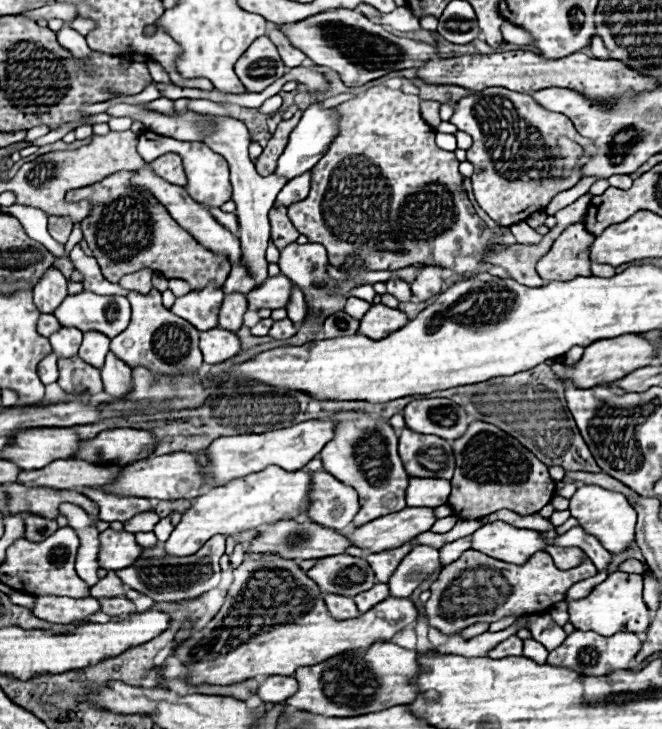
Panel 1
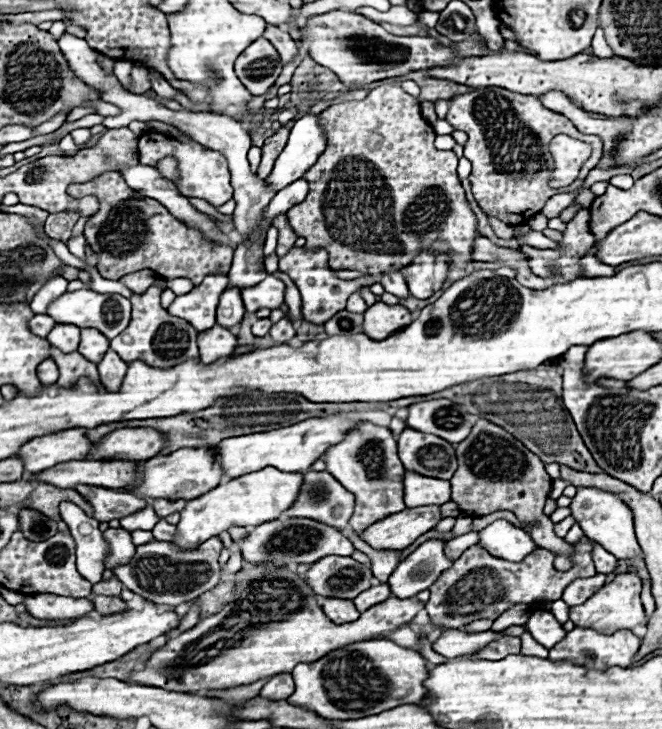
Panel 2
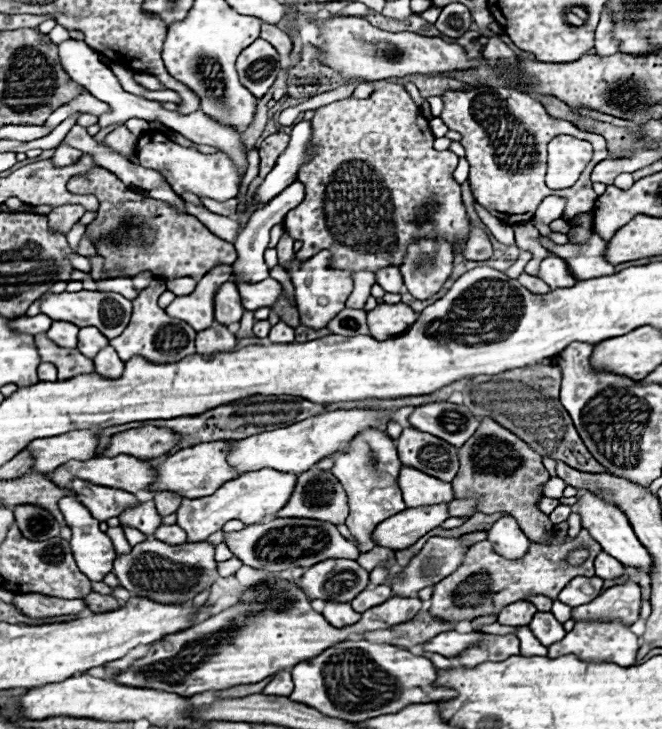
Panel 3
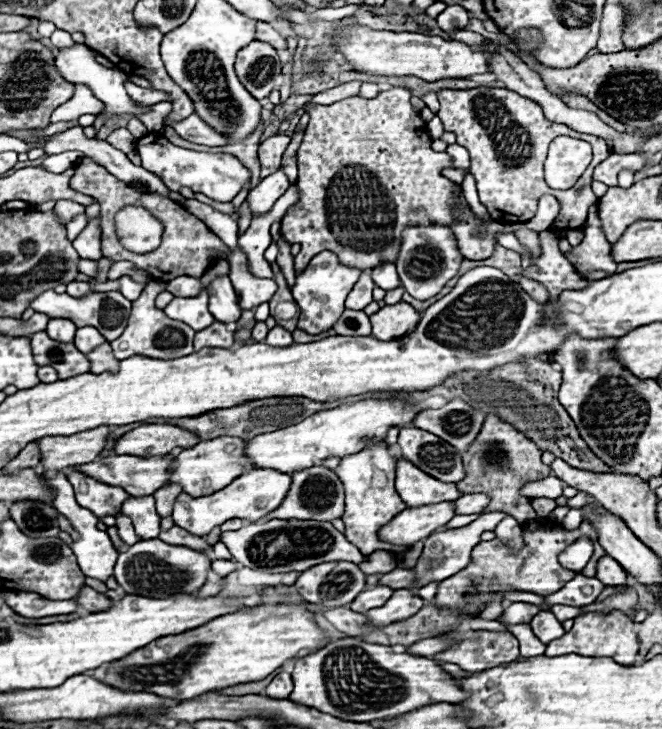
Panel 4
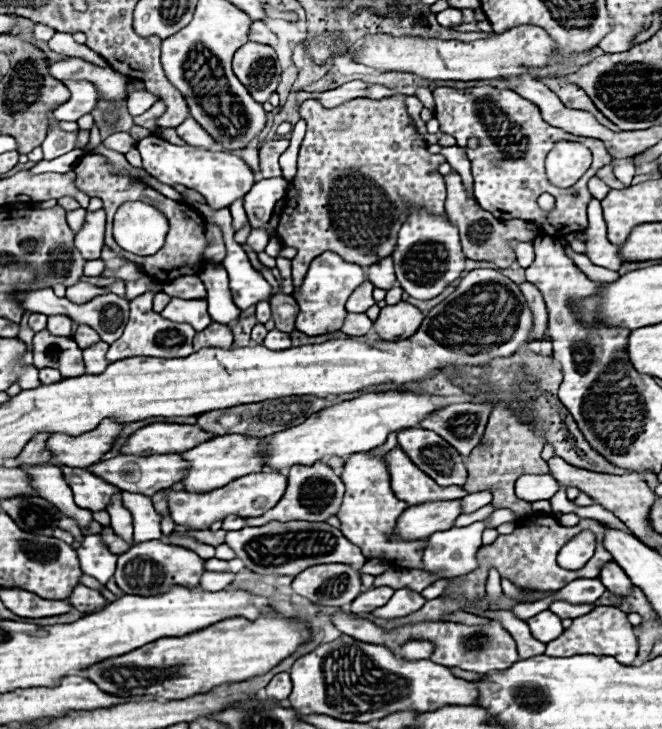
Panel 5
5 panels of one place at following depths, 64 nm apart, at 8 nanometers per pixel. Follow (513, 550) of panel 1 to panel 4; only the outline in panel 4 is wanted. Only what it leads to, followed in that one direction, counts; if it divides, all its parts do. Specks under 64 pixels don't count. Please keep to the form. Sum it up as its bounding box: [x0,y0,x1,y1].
[494,516,522,550]

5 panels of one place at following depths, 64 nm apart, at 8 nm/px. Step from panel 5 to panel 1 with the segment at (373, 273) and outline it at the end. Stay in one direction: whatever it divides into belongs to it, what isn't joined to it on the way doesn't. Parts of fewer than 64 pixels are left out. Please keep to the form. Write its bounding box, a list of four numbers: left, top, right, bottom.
[386,276,412,302]

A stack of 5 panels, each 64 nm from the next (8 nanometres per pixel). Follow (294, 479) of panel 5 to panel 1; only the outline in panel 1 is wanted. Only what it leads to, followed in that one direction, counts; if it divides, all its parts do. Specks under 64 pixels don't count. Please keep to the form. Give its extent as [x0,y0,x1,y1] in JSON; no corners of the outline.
[306,470,358,530]

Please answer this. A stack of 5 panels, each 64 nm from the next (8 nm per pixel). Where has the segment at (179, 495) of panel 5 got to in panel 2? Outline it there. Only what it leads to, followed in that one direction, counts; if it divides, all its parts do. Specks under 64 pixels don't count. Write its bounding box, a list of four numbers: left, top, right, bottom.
[172,466,302,550]

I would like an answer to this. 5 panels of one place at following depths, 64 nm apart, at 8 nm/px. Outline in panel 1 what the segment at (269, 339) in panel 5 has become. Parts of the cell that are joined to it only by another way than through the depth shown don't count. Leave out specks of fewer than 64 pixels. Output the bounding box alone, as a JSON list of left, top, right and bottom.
[268,318,296,340]

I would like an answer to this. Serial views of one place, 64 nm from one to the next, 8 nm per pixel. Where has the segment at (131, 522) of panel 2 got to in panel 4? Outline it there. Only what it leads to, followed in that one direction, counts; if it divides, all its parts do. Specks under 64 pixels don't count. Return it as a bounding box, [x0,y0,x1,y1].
[122,496,160,540]

